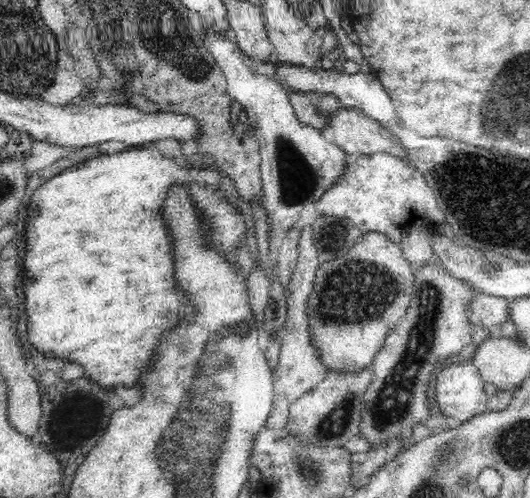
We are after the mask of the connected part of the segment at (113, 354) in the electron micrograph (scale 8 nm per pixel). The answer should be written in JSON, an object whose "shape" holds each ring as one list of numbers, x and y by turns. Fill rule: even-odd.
{"shape":[[156,145,148,148,126,149,111,155,94,155,87,161,80,162,80,164,73,163,73,165,68,165,60,174,36,188,31,195,28,206,24,207,26,220,28,220,28,222,25,222,25,238,28,242,26,242,26,250,24,250,24,258,26,258,24,260,24,268,26,268,26,274,30,274,30,282,26,282,26,286,23,286,23,288,26,288,24,303,27,314,30,316,27,322,29,342,46,356,52,356,52,358,56,359,62,358,64,362,82,365,90,381,101,388,115,388,120,385,134,387,153,364,152,354,154,354,154,348,160,342,160,338,166,332,170,332,176,324,192,320,196,315,196,309,194,309,192,301,176,286,174,254,170,252,172,240,168,236,168,224,166,224,164,214,162,214,162,204,164,204,164,200,168,196,168,190,174,184,183,184,190,188,190,196,196,202,196,208,200,210,204,226,208,230,208,244,212,244,213,248,220,254,223,254,229,262,234,262,236,260,236,250,238,250,238,246,242,246,245,243,246,232,248,232,244,216,234,206,229,204,222,191,218,191,218,189,212,188,208,184,198,186,198,182,192,179,186,166,176,163,174,157,162,155,162,151]]}

